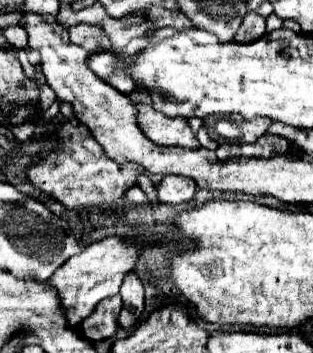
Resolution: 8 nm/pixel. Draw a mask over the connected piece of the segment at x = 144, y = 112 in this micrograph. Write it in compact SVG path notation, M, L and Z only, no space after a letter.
M143 94L141 98L133 98L135 106L139 108L137 123L151 142L159 146L187 146L187 148L201 146L187 120L183 120L181 116L177 118L163 116L161 112L155 112L151 106L145 106L143 104L145 100L149 102L149 98Z

